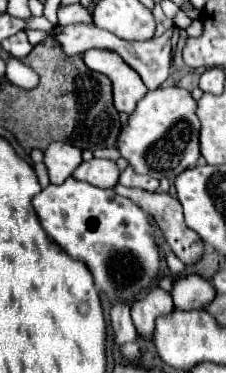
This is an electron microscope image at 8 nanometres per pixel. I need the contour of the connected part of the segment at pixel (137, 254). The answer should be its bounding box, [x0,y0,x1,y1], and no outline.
[32,178,160,304]

